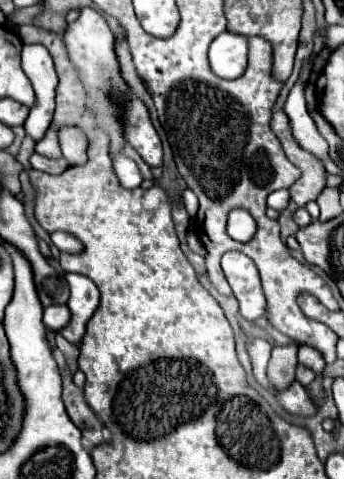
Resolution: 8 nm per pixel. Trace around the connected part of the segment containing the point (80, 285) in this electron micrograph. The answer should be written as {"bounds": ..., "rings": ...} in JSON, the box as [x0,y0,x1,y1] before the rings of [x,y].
{"bounds":[59,274,99,344],"rings":[[[65,274],[65,278],[71,288],[71,298],[67,302],[67,306],[71,310],[71,320],[65,328],[59,330],[59,334],[73,344],[81,344],[85,326],[99,306],[99,290],[83,274]]]}

